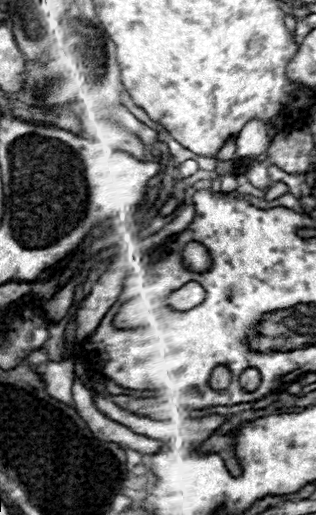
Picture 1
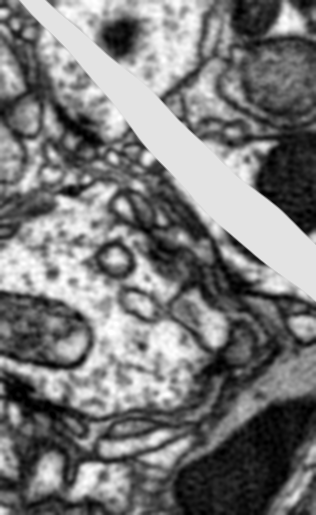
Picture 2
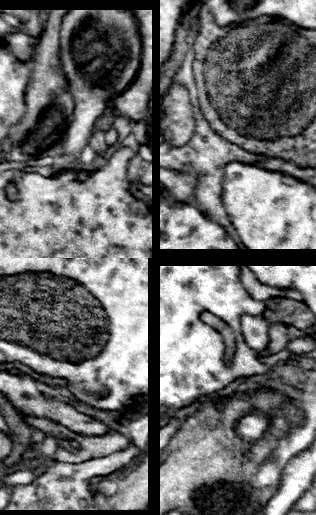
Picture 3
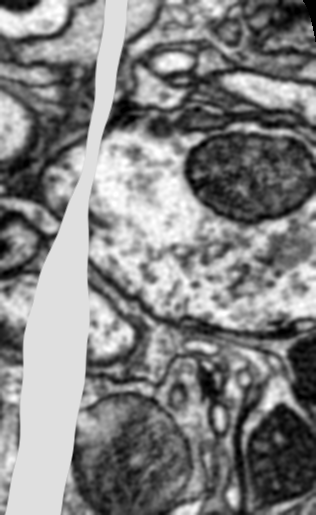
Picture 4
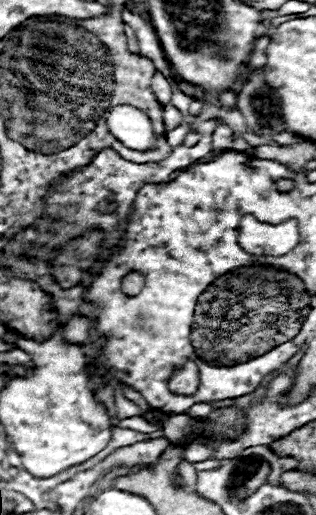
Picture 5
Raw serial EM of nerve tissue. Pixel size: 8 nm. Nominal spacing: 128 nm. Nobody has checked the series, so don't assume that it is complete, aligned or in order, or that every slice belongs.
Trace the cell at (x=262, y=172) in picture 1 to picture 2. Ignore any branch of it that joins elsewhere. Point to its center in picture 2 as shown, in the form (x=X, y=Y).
(x=50, y=176)

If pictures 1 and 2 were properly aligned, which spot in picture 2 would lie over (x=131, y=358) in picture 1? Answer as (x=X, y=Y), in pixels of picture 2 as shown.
(x=166, y=376)

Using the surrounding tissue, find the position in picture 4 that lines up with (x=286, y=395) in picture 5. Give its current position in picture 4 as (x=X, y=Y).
(x=258, y=91)

